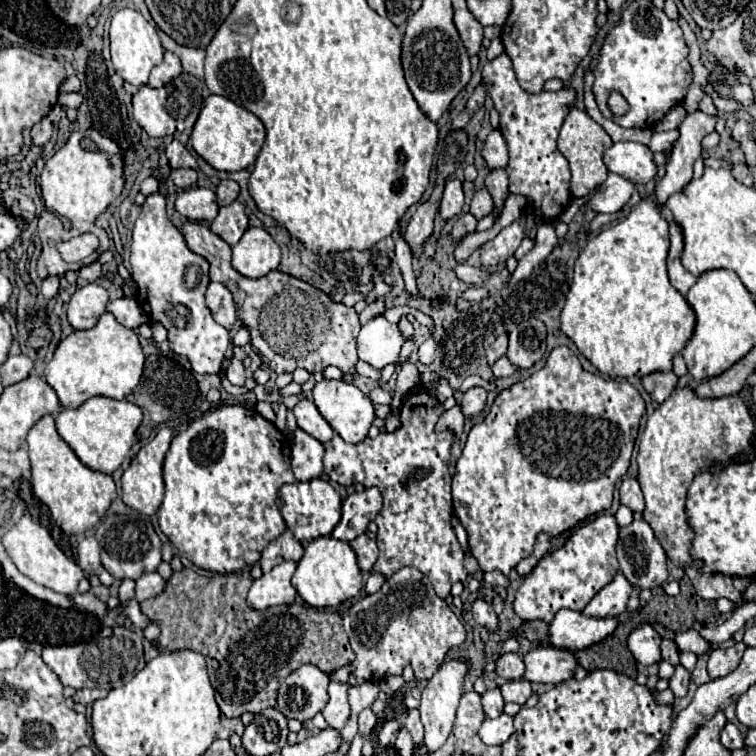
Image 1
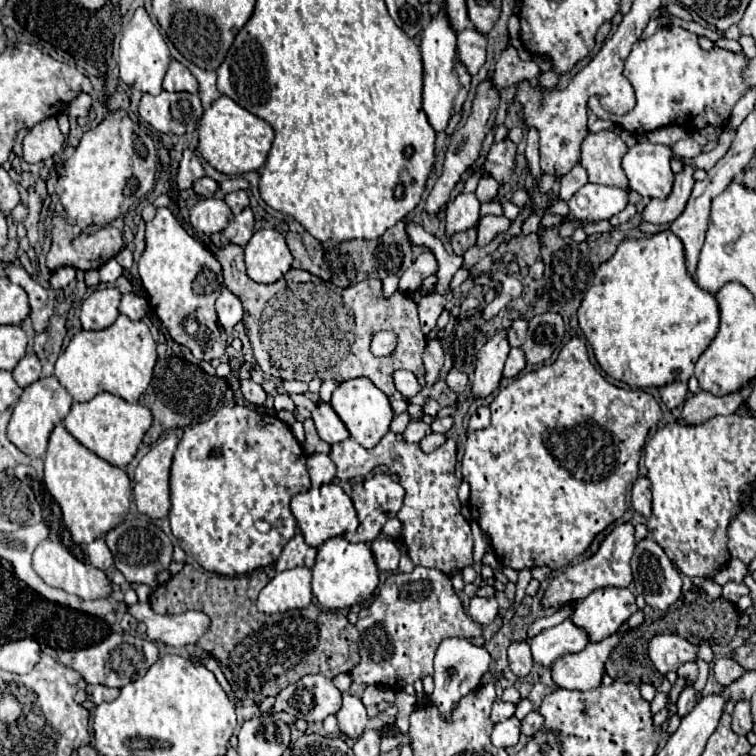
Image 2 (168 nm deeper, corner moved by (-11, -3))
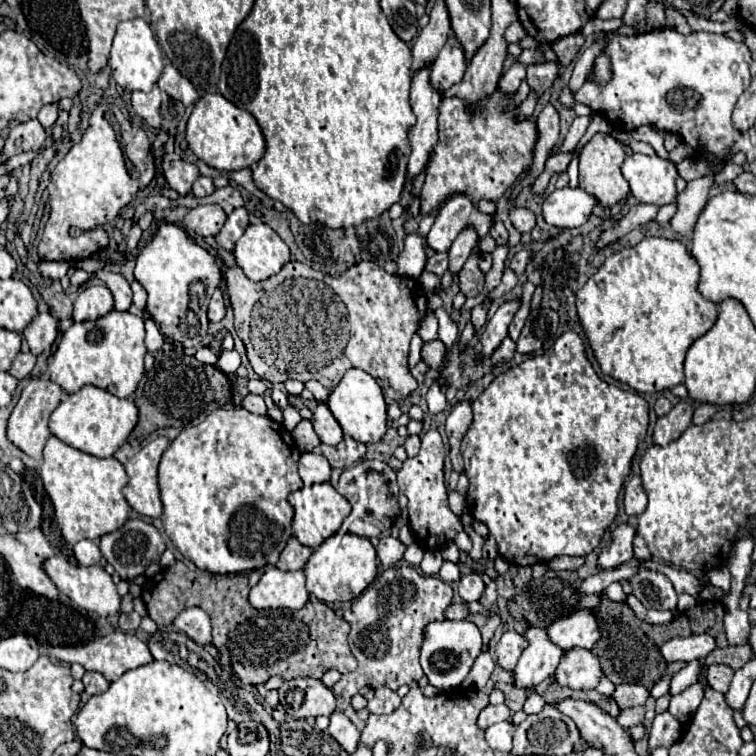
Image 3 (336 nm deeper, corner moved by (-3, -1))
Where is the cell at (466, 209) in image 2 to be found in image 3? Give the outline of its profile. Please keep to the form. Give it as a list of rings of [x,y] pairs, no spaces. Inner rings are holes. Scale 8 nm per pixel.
[[[455,195],[441,207],[439,215],[435,217],[435,223],[427,235],[427,245],[433,251],[445,253],[467,225],[473,225],[479,237],[485,237],[493,227],[493,215],[477,211],[467,197]]]

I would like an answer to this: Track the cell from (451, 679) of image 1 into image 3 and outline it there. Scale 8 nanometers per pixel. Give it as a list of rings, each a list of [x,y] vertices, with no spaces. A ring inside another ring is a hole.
[[[469,619],[461,621],[431,621],[425,625],[425,639],[421,645],[421,667],[433,687],[439,691],[453,691],[457,689],[467,673],[473,667],[473,661],[481,653],[481,633],[475,623]]]

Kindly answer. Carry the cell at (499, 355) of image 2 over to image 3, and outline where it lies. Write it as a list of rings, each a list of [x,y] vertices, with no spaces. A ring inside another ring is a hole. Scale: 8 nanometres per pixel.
[[[511,299],[505,301],[497,313],[491,317],[491,321],[487,321],[485,331],[481,335],[481,345],[483,345],[483,355],[491,355],[495,351],[495,347],[507,337],[507,327],[513,319],[513,315],[519,311],[521,307],[521,299]]]

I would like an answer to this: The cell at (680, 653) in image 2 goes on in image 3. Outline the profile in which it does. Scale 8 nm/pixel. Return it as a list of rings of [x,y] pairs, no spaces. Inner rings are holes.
[[[691,635],[675,637],[663,645],[663,657],[667,663],[673,661],[701,661],[715,649],[715,639],[711,635]]]

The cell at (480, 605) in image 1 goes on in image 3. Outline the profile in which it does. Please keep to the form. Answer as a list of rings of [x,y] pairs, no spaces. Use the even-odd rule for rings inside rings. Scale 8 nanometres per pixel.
[[[471,571],[459,579],[459,595],[463,601],[477,601],[483,595],[485,583],[479,573]]]

